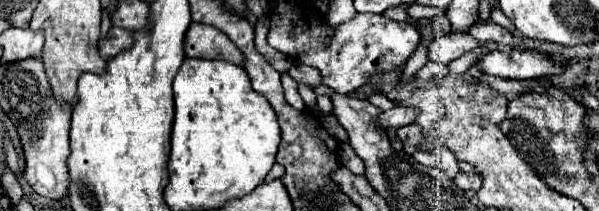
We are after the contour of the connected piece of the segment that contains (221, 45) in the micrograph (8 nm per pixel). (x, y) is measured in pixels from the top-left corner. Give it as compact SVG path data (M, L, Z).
M192 23L186 33L184 51L186 57L224 59L234 65L244 65L244 55L240 55L240 49L222 31L216 31L216 27L212 25Z

